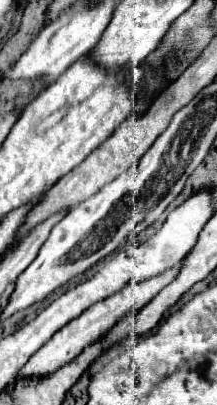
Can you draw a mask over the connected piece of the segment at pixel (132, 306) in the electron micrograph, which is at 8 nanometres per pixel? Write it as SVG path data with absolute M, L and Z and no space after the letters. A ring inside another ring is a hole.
M171 267L163 275L157 275L153 279L141 281L141 283L127 283L117 295L111 295L109 299L103 299L101 303L95 303L93 307L89 307L89 311L85 311L77 319L73 319L73 323L67 323L67 327L63 327L61 331L57 331L51 337L51 341L45 343L45 347L41 347L41 351L37 351L37 355L33 355L33 359L29 359L29 363L23 367L21 375L17 375L17 379L19 377L31 377L31 375L37 375L37 377L49 375L57 367L69 363L89 343L95 343L95 339L105 335L105 331L109 331L109 327L113 327L113 323L117 323L117 319L121 319L125 315L131 315L133 311L139 311L145 303L149 303L149 299L153 299L153 295L157 295L157 291L161 291L161 287L165 287L173 281L173 275L177 275L177 267Z

